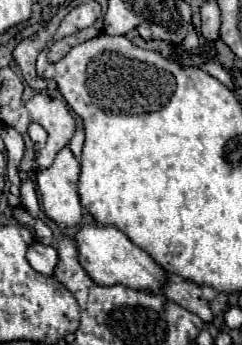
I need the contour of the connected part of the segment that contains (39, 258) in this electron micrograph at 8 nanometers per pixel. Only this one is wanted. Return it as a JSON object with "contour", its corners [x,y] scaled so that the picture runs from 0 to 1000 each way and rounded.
{"contour":[[[132,707],[116,719],[116,759],[124,771],[182,794],[182,800],[215,800],[231,765],[240,765],[240,730],[215,713],[182,713],[182,707]]]}

